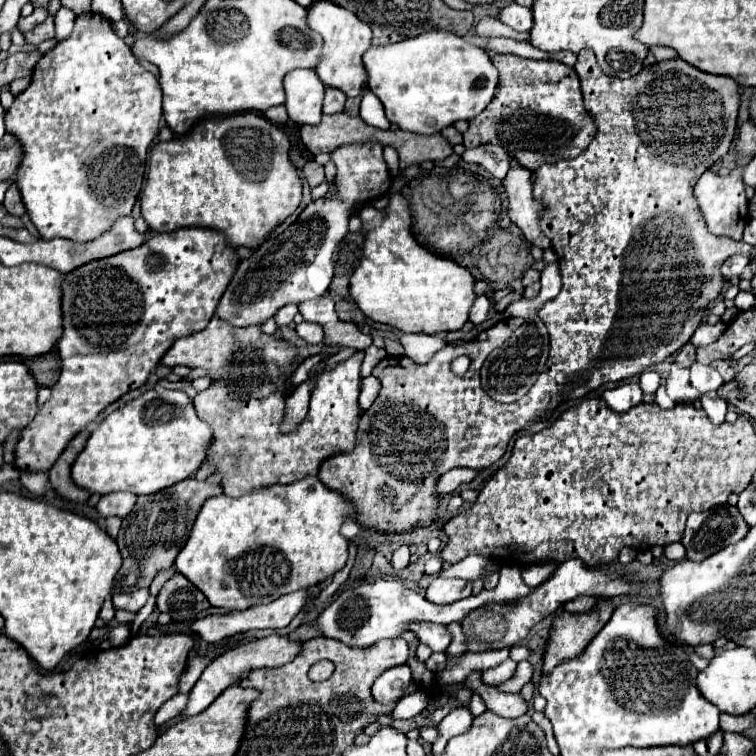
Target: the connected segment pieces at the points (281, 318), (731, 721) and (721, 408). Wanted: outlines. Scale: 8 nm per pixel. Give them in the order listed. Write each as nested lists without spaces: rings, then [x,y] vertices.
[[[287,304],[275,314],[277,326],[289,326],[293,322],[293,316],[297,314],[297,304]]]
[[[721,714],[721,722],[719,722],[723,732],[745,732],[753,724],[755,724],[755,720],[751,720],[749,714],[743,714],[743,716]]]
[[[703,394],[699,400],[701,400],[703,410],[707,412],[707,416],[713,424],[723,424],[725,422],[725,414],[727,414],[727,402],[725,400],[709,398],[707,394]]]

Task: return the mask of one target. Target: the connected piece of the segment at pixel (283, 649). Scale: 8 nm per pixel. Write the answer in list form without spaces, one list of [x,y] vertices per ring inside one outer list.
[[[271,634],[267,638],[251,640],[251,642],[243,644],[243,646],[237,646],[233,650],[227,650],[225,654],[221,654],[219,658],[215,658],[205,668],[205,674],[201,674],[201,678],[197,680],[197,684],[193,686],[193,690],[189,694],[189,704],[187,704],[187,710],[183,712],[183,716],[193,716],[193,714],[203,712],[225,688],[237,684],[251,670],[255,670],[255,668],[275,668],[275,666],[283,666],[285,662],[291,662],[301,652],[301,646],[303,646],[301,642],[295,642],[289,636]]]

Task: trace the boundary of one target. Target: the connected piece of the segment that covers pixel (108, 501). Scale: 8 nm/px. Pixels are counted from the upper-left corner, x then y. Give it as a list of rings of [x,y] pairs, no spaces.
[[[117,491],[102,495],[97,503],[97,512],[101,516],[121,516],[125,518],[137,502],[137,496],[127,491]]]

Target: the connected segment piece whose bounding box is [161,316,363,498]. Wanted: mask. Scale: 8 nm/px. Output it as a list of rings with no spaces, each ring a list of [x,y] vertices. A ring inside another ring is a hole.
[[[213,316],[205,330],[177,340],[161,360],[163,366],[181,364],[189,368],[207,368],[209,376],[213,376],[211,388],[197,394],[195,408],[199,412],[199,418],[207,422],[215,432],[215,440],[211,444],[207,460],[217,466],[217,474],[223,476],[221,480],[223,492],[229,496],[239,498],[243,494],[249,494],[253,490],[267,488],[273,484],[291,484],[305,476],[317,476],[323,460],[331,458],[333,454],[345,454],[353,450],[353,446],[357,444],[357,438],[355,438],[357,424],[359,424],[357,398],[359,398],[363,352],[353,354],[349,360],[341,362],[333,372],[319,374],[319,380],[311,394],[311,406],[309,406],[307,418],[299,424],[295,432],[291,434],[279,432],[279,424],[285,414],[285,394],[281,388],[285,386],[285,380],[293,372],[291,362],[295,354],[297,354],[295,346],[291,346],[285,340],[275,340],[273,336],[263,334],[259,326],[237,328]]]

